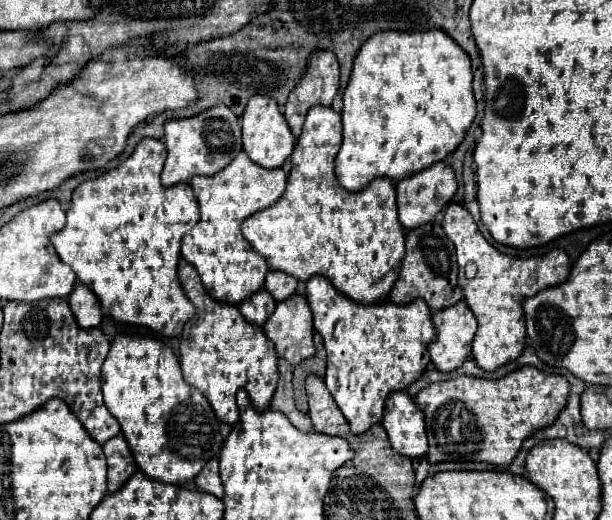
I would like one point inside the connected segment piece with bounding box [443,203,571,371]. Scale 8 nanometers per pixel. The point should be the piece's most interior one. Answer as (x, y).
(495, 295)

